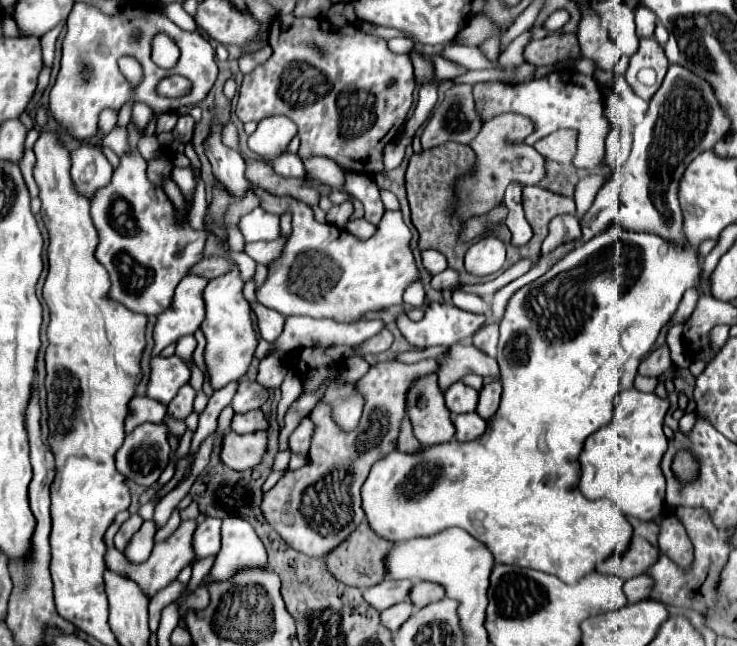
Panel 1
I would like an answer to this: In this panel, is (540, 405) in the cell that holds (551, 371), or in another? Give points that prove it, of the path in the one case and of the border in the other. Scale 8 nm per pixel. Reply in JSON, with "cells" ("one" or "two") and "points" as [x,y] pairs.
{"cells":"one","points":[[546,388]]}

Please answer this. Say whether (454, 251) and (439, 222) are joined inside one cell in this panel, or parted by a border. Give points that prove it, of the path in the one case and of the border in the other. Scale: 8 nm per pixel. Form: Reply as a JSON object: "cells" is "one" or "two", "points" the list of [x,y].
{"cells":"one","points":[[444,238]]}

